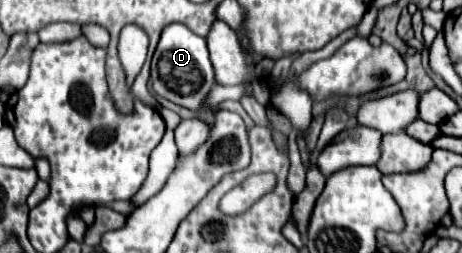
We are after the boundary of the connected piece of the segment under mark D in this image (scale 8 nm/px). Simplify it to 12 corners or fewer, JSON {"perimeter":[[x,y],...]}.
{"perimeter":[[167,25],[151,61],[155,93],[201,109],[215,83],[205,39]]}

